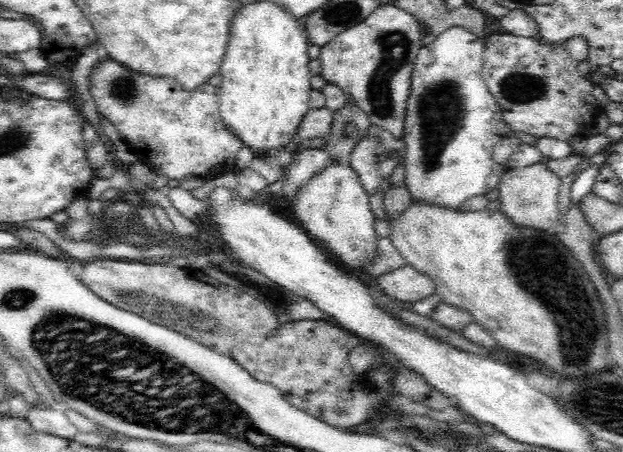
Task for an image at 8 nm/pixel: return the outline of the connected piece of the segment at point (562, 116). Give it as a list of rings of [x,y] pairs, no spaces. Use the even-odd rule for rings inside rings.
[[[505,32],[490,35],[485,39],[481,78],[501,107],[503,119],[508,123],[511,133],[525,132],[537,138],[549,136],[564,141],[574,138],[580,145],[593,136],[590,130],[600,107],[592,96],[595,84],[580,73],[578,63],[570,57],[562,44],[546,43],[539,37],[520,37]]]

